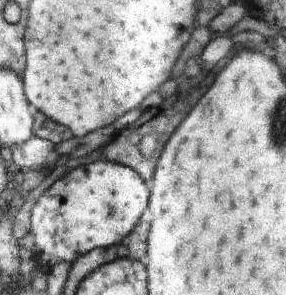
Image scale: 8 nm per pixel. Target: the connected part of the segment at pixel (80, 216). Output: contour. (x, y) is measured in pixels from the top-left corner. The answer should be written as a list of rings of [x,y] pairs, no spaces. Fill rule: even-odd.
[[[101,159],[72,169],[43,191],[31,210],[30,231],[34,236],[33,253],[37,266],[46,270],[61,263],[73,265],[79,255],[85,255],[89,250],[107,250],[112,245],[121,244],[140,222],[139,219],[147,207],[147,197],[149,187],[145,185],[145,180],[134,168],[126,165]]]

